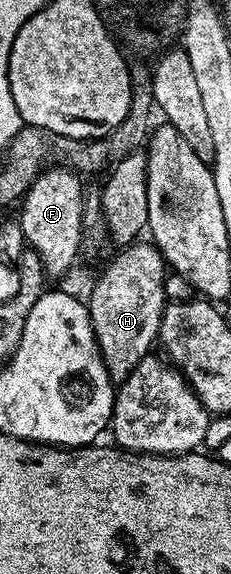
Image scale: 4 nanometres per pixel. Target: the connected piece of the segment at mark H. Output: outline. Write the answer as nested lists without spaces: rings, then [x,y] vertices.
[[[134,241],[105,267],[87,298],[91,325],[103,365],[114,384],[120,385],[154,350],[161,334],[161,317],[165,312],[167,264],[152,242]]]

